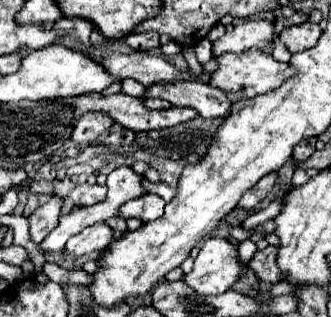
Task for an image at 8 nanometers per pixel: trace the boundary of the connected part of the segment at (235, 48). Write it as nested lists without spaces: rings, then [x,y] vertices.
[[[246,19],[244,23],[236,25],[232,29],[232,33],[226,33],[224,37],[220,37],[214,43],[212,53],[214,55],[228,53],[228,51],[242,53],[252,47],[262,49],[264,53],[272,53],[274,51],[274,25],[276,25],[276,21]]]

